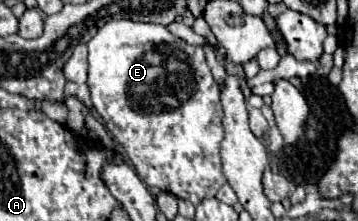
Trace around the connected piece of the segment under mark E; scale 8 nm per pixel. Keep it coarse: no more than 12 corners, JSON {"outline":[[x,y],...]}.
{"outline":[[111,20],[93,108],[141,182],[191,204],[225,184],[203,46]]}

